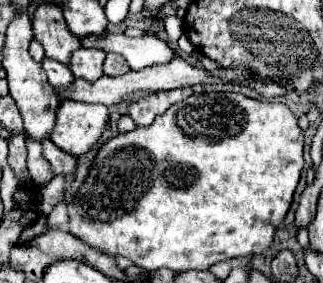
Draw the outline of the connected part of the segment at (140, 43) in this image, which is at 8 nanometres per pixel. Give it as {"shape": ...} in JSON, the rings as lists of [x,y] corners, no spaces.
{"shape":[[[124,33],[88,35],[82,37],[82,47],[96,47],[106,53],[118,53],[128,61],[130,69],[142,69],[148,65],[166,63],[170,61],[170,57],[174,57],[172,47],[154,35],[144,35],[136,39],[130,39]]]}

